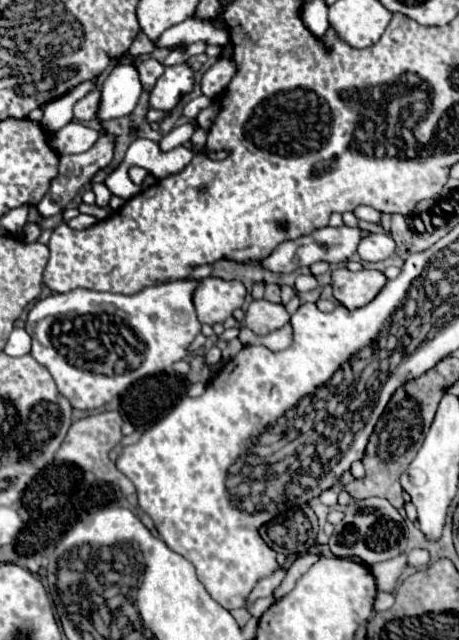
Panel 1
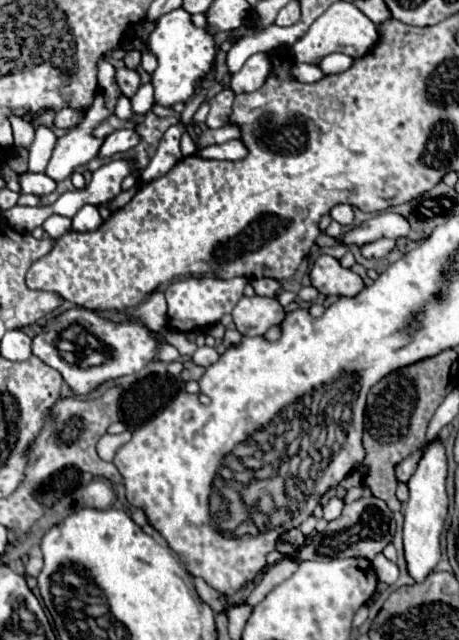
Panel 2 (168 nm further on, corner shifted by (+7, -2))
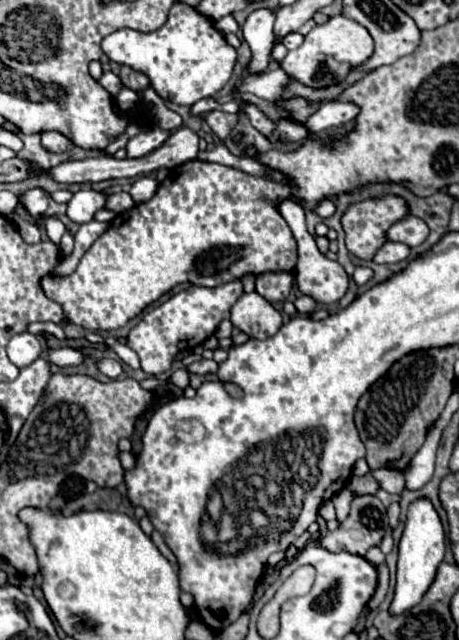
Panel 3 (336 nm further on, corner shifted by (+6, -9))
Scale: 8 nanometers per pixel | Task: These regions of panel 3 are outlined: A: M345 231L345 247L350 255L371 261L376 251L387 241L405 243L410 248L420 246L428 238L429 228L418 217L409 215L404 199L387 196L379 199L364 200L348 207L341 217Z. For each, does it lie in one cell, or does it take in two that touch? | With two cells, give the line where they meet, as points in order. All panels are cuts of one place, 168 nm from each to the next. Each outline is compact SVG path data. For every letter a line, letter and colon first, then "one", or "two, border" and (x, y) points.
A: two, border (408, 215), (397, 220), (385, 232), (387, 240)

